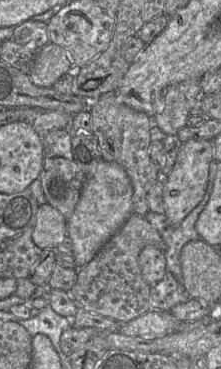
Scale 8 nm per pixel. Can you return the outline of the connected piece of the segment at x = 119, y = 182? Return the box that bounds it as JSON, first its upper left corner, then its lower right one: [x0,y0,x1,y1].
[67,160,133,269]

